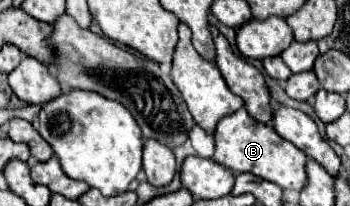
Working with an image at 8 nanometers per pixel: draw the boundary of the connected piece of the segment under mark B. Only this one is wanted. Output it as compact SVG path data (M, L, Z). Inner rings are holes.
M240 108L238 112L218 122L214 140L216 140L214 160L226 166L228 170L232 170L234 174L248 172L262 180L270 180L282 188L292 188L292 190L302 190L308 182L308 176L306 176L308 156L304 152L298 152L294 144L278 136L272 126L254 120L244 108Z

